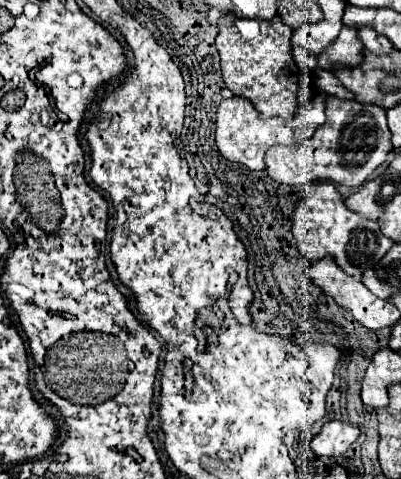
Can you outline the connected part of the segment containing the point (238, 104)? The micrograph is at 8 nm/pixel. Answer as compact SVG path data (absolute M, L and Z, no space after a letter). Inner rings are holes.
M300 74L300 89L298 90L300 111L294 119L286 119L286 121L278 117L262 119L248 99L238 95L224 99L216 111L216 145L222 157L228 161L244 163L248 169L264 169L264 155L272 145L296 145L300 141L306 141L310 135L314 135L316 127L324 123L324 99L327 99L327 94L317 86L315 88L314 84L313 92L307 84L308 77L309 75Z

